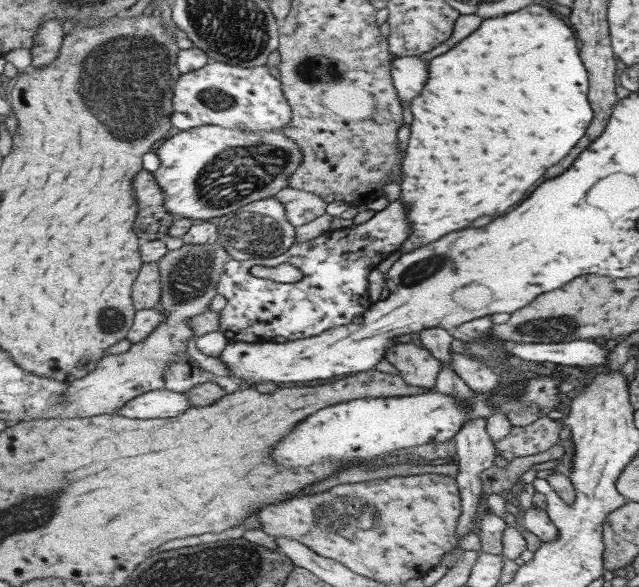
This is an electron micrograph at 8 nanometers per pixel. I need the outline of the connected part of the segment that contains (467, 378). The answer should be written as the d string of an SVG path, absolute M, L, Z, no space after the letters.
M452 353L452 355L454 357L453 367L456 368L456 372L464 379L465 385L472 393L479 393L479 395L495 393L495 389L499 386L496 369L464 354Z

